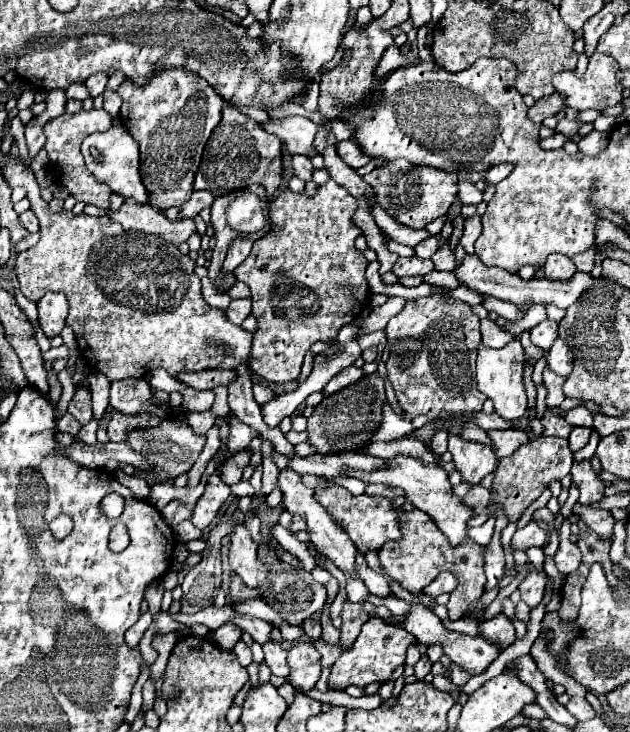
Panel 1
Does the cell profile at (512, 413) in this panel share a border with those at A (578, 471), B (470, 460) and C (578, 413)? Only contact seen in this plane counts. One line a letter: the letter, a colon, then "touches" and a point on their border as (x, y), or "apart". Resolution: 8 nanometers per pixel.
A: apart
B: apart
C: apart

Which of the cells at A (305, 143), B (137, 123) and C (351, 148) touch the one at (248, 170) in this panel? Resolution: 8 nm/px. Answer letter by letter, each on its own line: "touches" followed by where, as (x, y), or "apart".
A: touches (271, 133)
B: touches (217, 124)
C: apart

